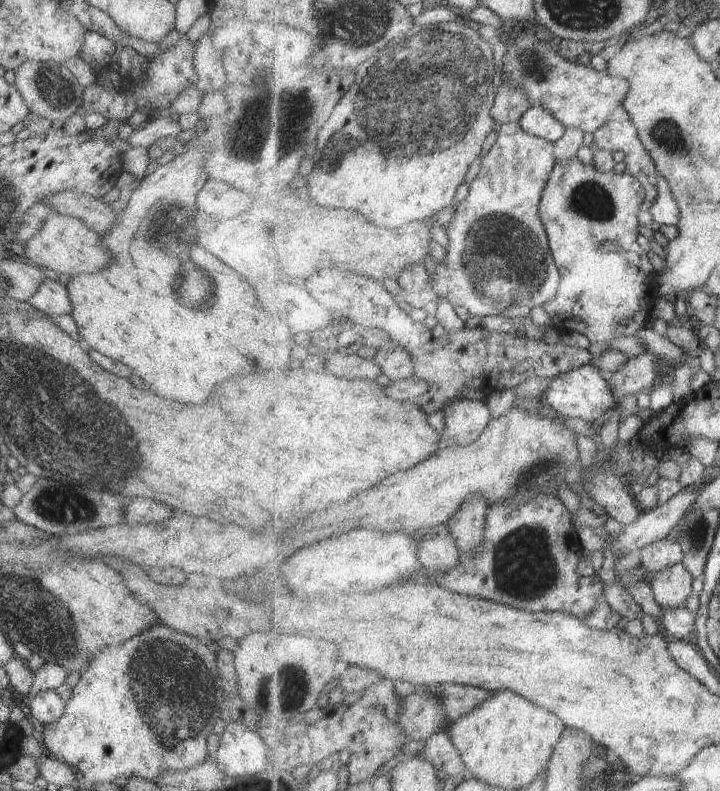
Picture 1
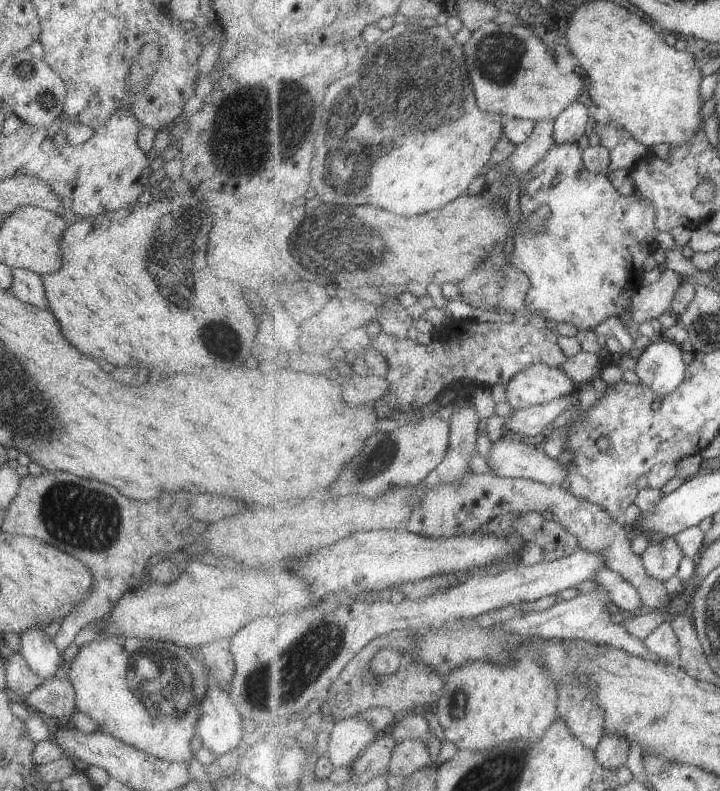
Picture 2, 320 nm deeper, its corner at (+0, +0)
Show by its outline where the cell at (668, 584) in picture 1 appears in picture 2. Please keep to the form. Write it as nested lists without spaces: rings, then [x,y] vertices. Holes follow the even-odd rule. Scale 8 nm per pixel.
[[[665,537],[658,543],[648,545],[641,555],[644,567],[649,576],[660,580],[662,583],[675,578],[679,564],[683,560],[683,550],[679,548],[674,537]]]

